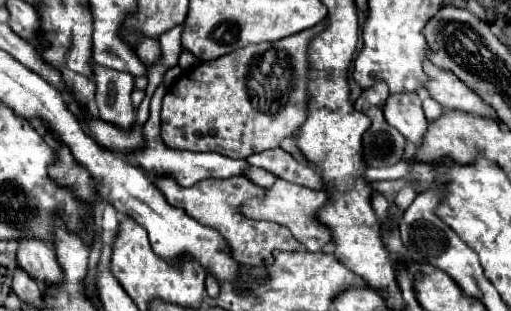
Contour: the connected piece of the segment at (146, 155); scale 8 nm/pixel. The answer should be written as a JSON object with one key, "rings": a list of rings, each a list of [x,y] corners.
{"rings":[[[161,84],[155,94],[151,96],[151,108],[149,108],[149,120],[143,126],[143,136],[147,140],[145,148],[135,152],[137,164],[141,164],[149,174],[169,174],[173,176],[181,186],[193,186],[203,178],[231,178],[231,176],[241,176],[245,170],[249,170],[247,160],[233,160],[223,154],[211,154],[211,152],[187,152],[187,150],[171,150],[163,146],[163,140],[159,136],[159,108],[161,108],[161,98],[167,92],[167,88]]]}

